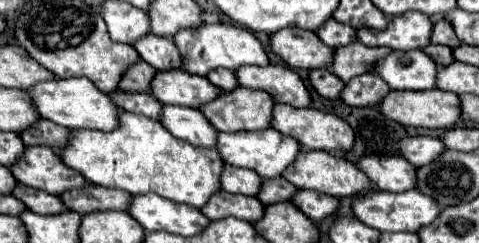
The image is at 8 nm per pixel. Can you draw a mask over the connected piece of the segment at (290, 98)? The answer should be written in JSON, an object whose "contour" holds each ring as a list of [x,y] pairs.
{"contour":[[[282,65],[268,67],[240,67],[236,77],[242,87],[268,91],[276,103],[286,103],[292,107],[310,107],[312,97],[302,77]]]}

